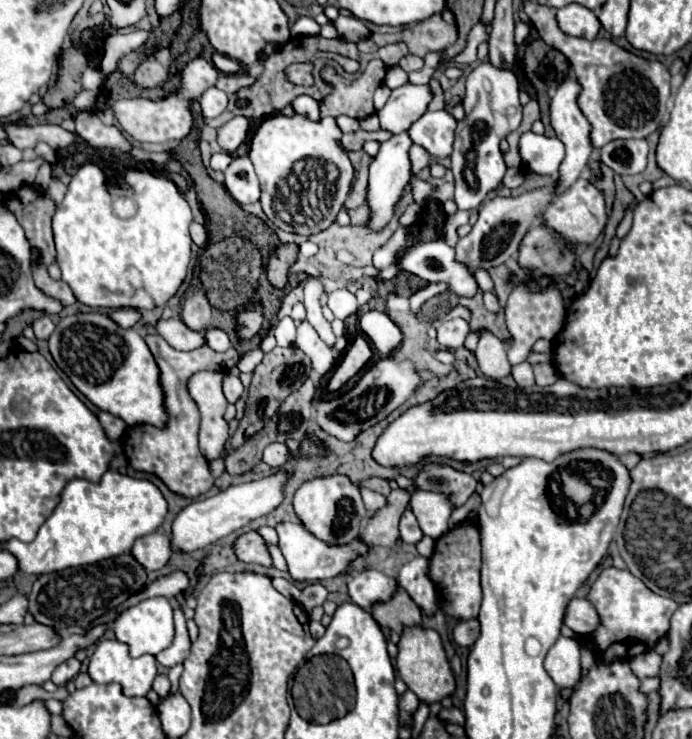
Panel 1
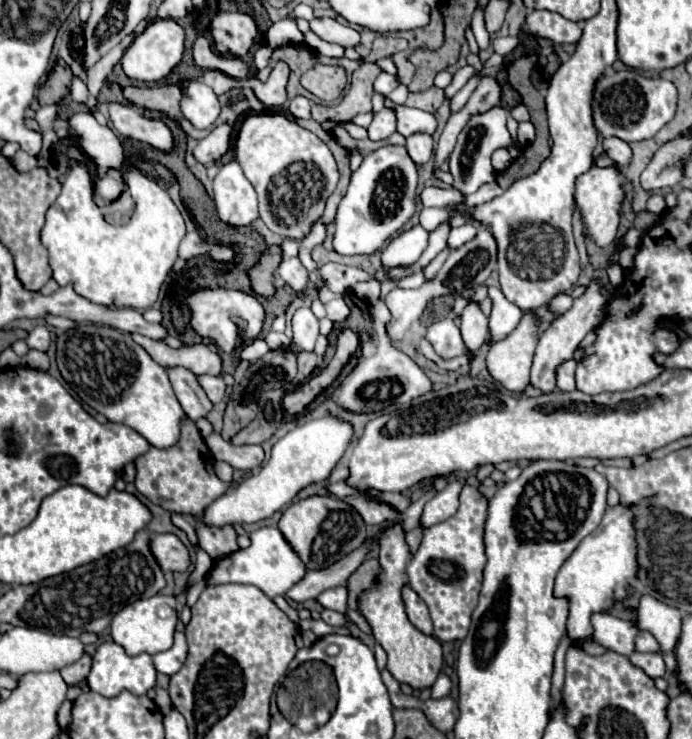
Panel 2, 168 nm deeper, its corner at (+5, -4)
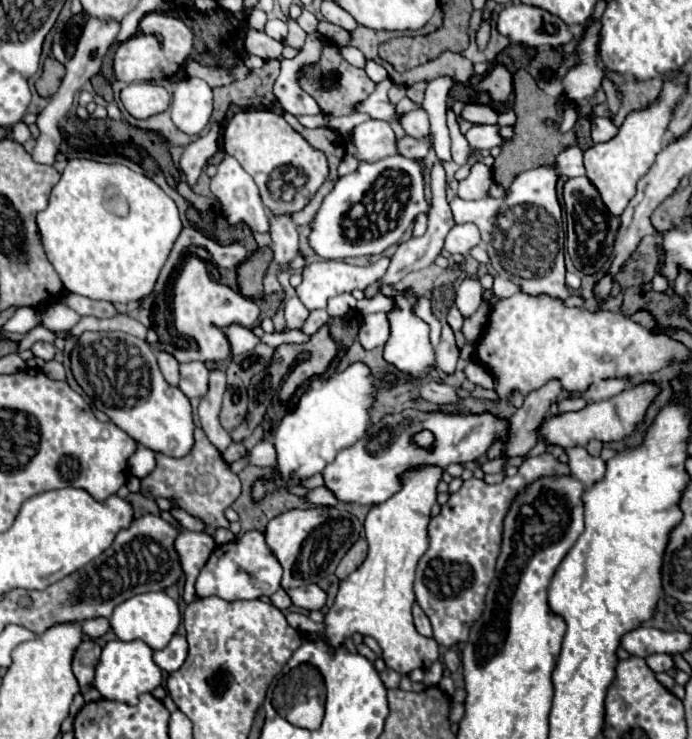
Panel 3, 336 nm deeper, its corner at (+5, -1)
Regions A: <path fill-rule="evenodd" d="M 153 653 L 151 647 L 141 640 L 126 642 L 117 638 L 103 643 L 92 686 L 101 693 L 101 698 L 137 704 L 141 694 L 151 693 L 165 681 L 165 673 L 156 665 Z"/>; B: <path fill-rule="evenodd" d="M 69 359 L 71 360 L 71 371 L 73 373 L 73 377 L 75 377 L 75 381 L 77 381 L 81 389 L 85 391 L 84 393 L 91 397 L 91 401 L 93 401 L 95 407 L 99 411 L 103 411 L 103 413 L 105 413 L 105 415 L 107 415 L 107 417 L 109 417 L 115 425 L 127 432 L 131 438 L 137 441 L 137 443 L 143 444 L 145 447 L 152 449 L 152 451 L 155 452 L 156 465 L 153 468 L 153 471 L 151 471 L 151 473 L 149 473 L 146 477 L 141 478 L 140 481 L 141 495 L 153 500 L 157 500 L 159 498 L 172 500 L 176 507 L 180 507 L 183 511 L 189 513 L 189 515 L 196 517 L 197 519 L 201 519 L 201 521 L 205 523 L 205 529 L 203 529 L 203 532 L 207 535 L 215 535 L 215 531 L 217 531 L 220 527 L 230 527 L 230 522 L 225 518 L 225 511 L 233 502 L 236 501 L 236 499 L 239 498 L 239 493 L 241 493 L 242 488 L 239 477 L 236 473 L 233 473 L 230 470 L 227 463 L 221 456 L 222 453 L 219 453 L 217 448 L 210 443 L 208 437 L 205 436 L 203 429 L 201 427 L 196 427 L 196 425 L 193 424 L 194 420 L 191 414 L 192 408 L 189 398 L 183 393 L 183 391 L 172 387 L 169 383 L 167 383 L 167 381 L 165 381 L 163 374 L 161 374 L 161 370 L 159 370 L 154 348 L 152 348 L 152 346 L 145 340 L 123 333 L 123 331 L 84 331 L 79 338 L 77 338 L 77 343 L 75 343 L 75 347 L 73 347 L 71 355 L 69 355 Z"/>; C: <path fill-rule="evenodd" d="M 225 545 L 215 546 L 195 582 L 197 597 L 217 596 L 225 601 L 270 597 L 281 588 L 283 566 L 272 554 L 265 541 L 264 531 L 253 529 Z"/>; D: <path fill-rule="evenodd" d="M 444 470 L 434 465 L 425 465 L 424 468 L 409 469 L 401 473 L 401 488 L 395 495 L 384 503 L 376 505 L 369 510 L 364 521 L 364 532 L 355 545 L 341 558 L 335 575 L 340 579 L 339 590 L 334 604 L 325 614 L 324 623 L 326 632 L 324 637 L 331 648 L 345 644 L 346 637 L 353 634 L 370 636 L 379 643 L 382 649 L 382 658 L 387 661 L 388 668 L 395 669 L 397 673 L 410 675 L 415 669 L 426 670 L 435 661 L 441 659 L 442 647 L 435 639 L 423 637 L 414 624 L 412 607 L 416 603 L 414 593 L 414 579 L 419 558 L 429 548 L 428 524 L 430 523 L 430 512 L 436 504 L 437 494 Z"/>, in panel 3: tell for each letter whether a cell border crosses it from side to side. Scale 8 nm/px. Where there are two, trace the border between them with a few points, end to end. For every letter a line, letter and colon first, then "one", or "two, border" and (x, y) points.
A: one
B: two, border (195, 426), (193, 429), (192, 446), (184, 455), (170, 456), (162, 452), (155, 452)
C: one
D: two, border (363, 534), (367, 544), (367, 554), (359, 566), (340, 581)

